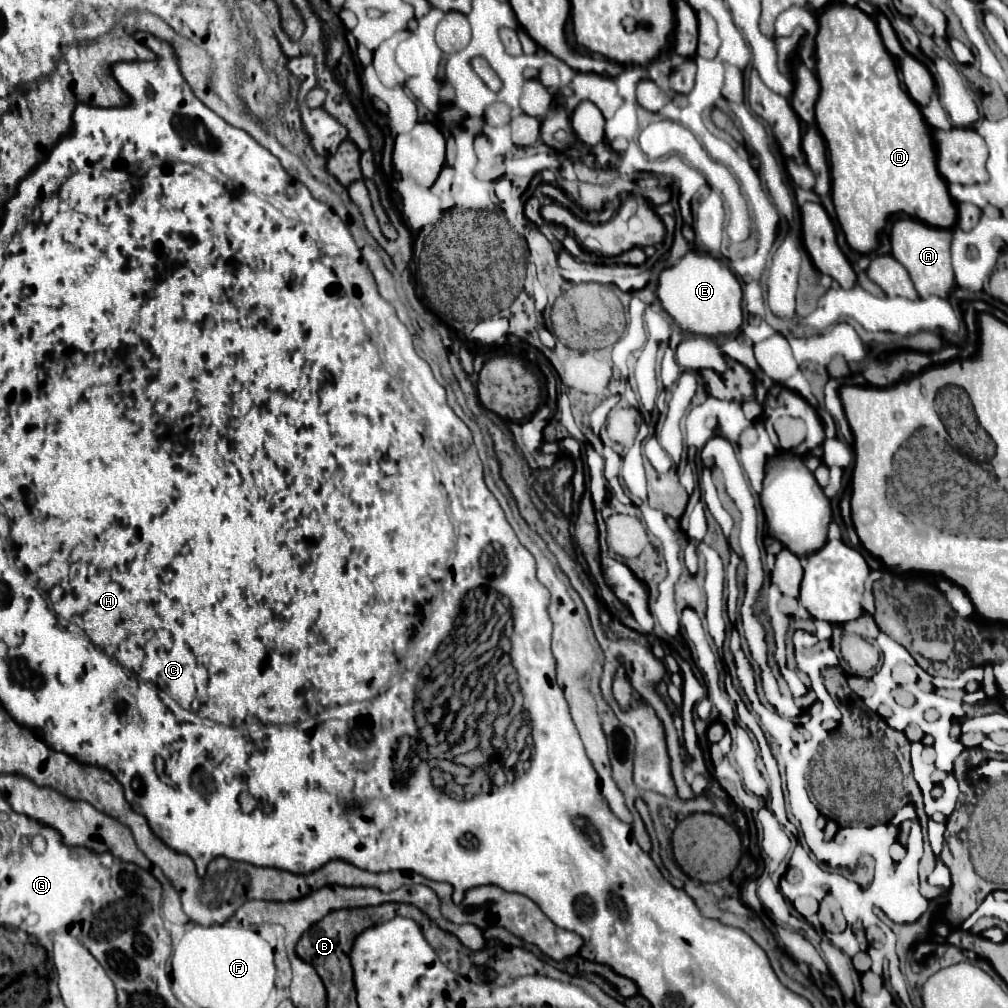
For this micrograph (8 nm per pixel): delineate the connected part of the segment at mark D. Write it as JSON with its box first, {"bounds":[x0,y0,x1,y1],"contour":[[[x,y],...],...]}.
{"bounds":[816,5,958,255],"contour":[[[832,5],[820,15],[818,25],[816,71],[820,81],[820,99],[816,103],[816,123],[820,121],[818,129],[828,143],[832,163],[832,201],[848,245],[862,255],[874,253],[880,247],[878,235],[886,229],[886,223],[898,215],[922,219],[922,223],[930,223],[930,227],[952,229],[958,213],[954,207],[956,203],[948,193],[948,185],[936,167],[934,139],[930,139],[932,129],[918,105],[900,87],[896,65],[878,35],[874,19],[858,7]]]}

